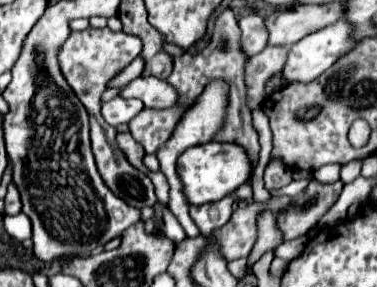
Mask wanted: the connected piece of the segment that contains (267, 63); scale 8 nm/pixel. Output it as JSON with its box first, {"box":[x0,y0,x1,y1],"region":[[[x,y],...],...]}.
{"box":[245,48,287,110],"region":[[[265,48],[259,54],[251,56],[245,66],[245,84],[247,84],[247,108],[255,110],[265,100],[265,82],[279,72],[287,48]]]}

